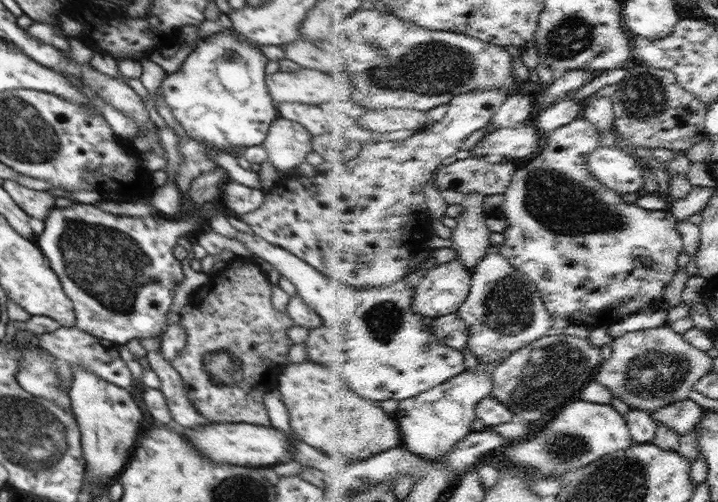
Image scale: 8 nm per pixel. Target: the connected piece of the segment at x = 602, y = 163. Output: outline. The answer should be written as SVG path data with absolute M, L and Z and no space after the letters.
M600 147L590 156L590 168L606 186L622 194L637 193L646 186L644 166L619 147Z

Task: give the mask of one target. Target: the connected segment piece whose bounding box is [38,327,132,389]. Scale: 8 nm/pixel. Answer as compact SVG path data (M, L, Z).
M60 327L54 332L42 334L38 338L40 347L58 359L62 359L70 365L82 364L86 370L96 373L101 379L120 388L128 389L132 385L132 373L126 366L126 361L120 356L118 343L91 336L76 327Z

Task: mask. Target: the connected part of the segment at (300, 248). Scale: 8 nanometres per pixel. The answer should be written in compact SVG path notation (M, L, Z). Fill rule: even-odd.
M502 88L492 89L478 89L470 93L464 93L456 97L449 105L450 110L444 117L444 120L435 124L429 125L425 130L416 132L415 135L408 137L405 140L390 141L383 139L376 140L375 142L365 139L358 139L355 142L354 148L350 156L344 161L328 161L319 165L314 164L309 169L304 169L301 173L288 174L288 176L282 176L275 182L274 190L265 196L265 200L260 208L256 208L248 214L238 216L240 220L243 220L253 230L254 234L261 236L264 240L275 244L276 246L287 249L288 252L295 254L298 258L304 260L304 262L315 267L319 272L322 272L323 276L326 276L329 280L339 282L342 280L345 284L349 282L350 285L357 288L378 288L393 286L400 280L404 280L409 275L408 268L410 268L410 260L414 254L420 254L424 248L422 243L426 242L424 236L424 222L432 222L430 212L428 212L428 202L426 202L426 183L430 182L430 179L434 179L436 182L436 174L438 170L443 166L444 160L458 154L462 148L462 144L472 136L476 134L478 130L489 127L493 123L496 112L506 104L506 101L511 97L512 93L509 90Z

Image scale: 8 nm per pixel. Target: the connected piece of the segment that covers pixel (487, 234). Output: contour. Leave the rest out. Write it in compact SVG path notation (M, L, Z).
M468 191L468 201L464 203L466 209L460 217L457 218L457 227L454 228L453 247L461 256L462 261L473 270L478 267L482 259L490 254L490 247L494 247L492 243L492 230L488 228L488 217L492 214L486 209L488 195L482 191Z

